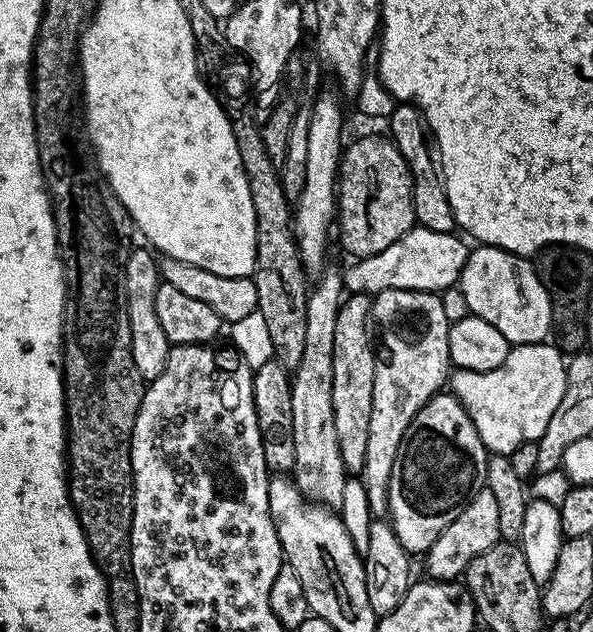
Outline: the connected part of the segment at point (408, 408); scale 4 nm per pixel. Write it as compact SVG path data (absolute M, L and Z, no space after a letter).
M393 289L385 290L382 293L378 293L371 301L371 317L377 325L381 328L381 345L385 348L385 353L389 358L378 360L377 370L375 371L375 391L373 392L373 398L371 399L371 431L367 435L367 459L363 461L363 467L361 468L359 479L367 487L367 507L371 507L374 518L381 519L389 512L389 484L391 483L391 467L395 467L395 459L397 458L397 452L399 451L399 443L403 443L403 435L407 431L407 427L411 423L411 419L415 419L415 415L418 411L425 406L427 402L433 398L436 393L442 392L443 386L446 384L447 378L451 373L451 362L448 351L448 331L451 322L447 319L447 315L443 315L443 303L440 296L436 292L429 292L427 290L405 290L405 289Z

